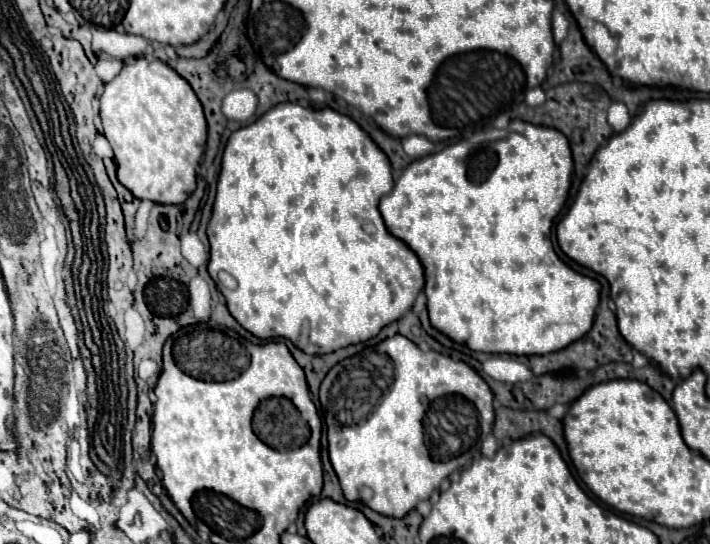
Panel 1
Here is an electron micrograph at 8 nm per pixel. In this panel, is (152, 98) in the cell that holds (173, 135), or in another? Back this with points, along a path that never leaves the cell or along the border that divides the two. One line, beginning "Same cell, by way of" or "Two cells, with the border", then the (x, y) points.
Same cell, by way of (169, 135)

